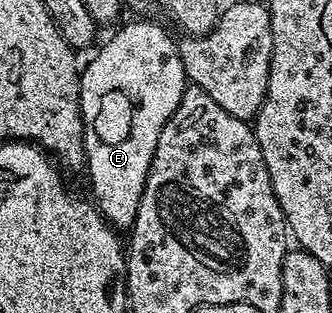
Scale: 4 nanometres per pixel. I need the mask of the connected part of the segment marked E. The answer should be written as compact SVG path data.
M147 18L132 19L135 21L117 29L111 40L100 43L99 53L82 65L79 78L83 154L85 172L91 175L90 195L99 213L116 230L134 228L157 138L161 138L165 122L169 122L189 86L176 37L171 37L161 25L143 19Z

